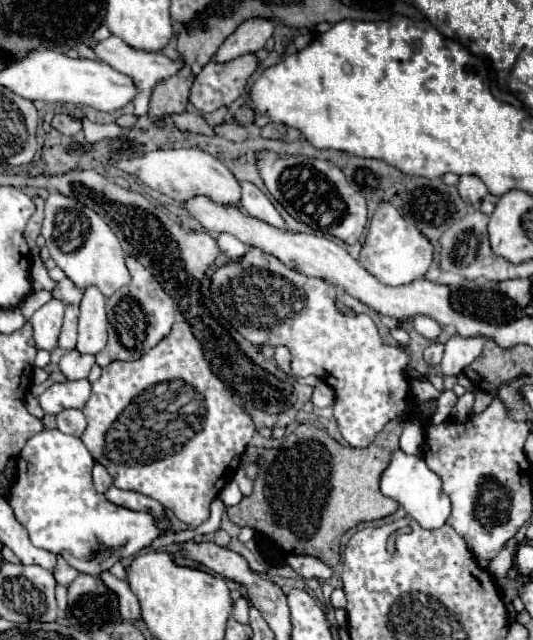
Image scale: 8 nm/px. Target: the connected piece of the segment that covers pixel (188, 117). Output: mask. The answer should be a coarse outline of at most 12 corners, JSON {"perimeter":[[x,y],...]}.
{"perimeter":[[195,112],[171,114],[179,130],[213,134],[213,128]]}

